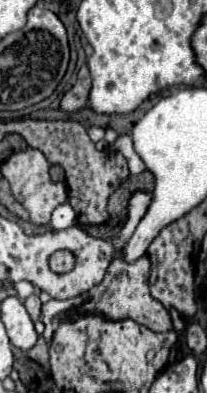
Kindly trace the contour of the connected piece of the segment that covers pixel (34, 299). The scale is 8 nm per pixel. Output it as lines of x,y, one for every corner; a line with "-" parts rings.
33,294
33,296
29,296
25,300
25,308
27,308
27,312
29,312
29,316
33,320
39,320
39,316
41,316
41,300
39,300
37,294

